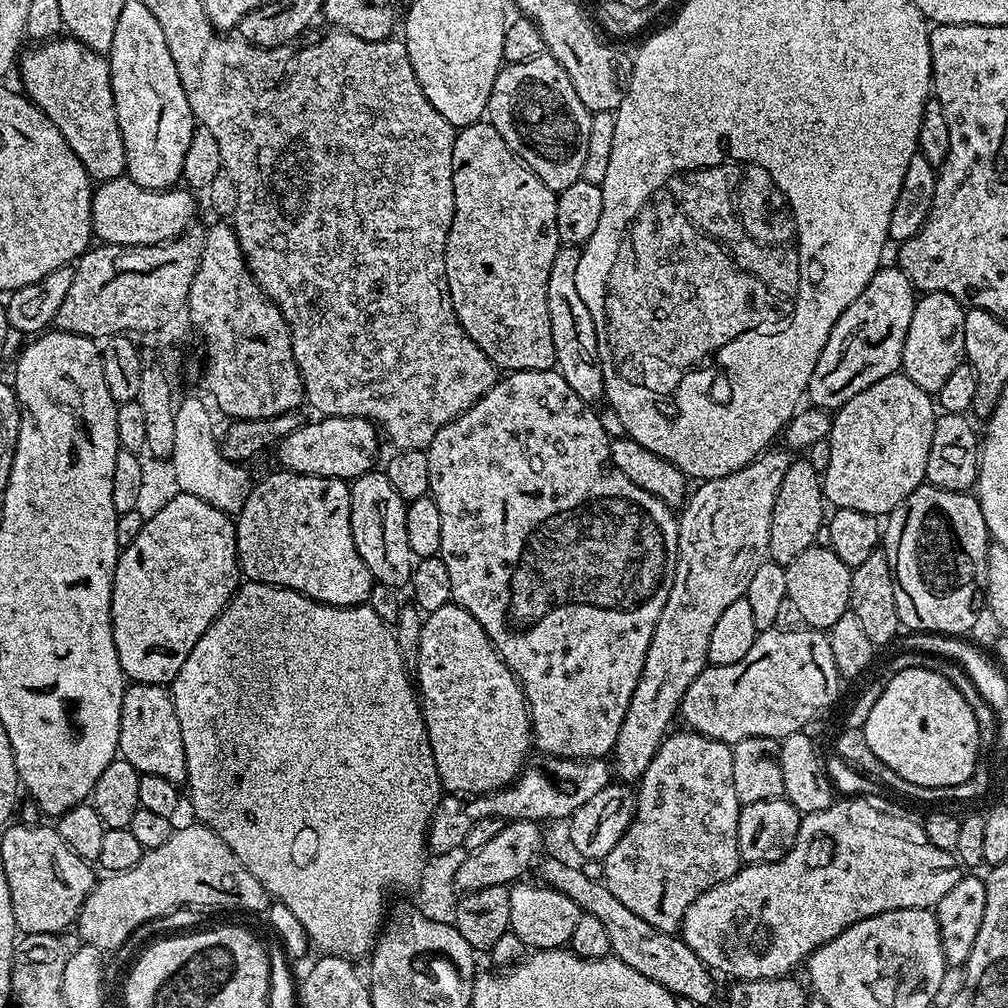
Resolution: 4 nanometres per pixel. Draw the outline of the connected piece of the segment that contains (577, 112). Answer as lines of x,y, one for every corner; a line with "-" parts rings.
541,54
526,62
501,67
494,90
490,90
486,120
553,192
566,190
566,186
581,179
586,145
590,143
592,113
582,106
570,74
552,56

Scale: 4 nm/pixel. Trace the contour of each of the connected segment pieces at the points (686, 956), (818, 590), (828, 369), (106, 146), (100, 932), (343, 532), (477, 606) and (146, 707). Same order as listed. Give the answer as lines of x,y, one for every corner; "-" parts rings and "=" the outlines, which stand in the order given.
556,856
543,860
538,864
539,883
545,888
553,888
569,896
580,907
583,915
598,918
598,922
602,922
606,929
606,934
610,934
611,955
626,962
626,966
638,970
638,974
650,978
650,982
658,982
681,1001
701,1006
708,1003
711,1005
717,999
717,977
712,969
702,962
702,958
698,958
698,954
694,954
694,950
686,946
686,942
679,935
658,930
650,926
650,922
642,922
642,918
634,914
634,910
629,910
619,898
614,898
603,880
589,879
580,866
567,864
=
813,546
802,550
798,558
787,561
786,574
787,603
796,607
796,612
805,620
807,627
812,630
827,630
842,618
842,614
850,611
852,595
852,569
834,554
831,546
=
891,267
879,268
874,278
866,282
866,290
862,290
838,318
818,358
818,366
814,366
814,374
810,374
806,396
811,407
841,408
854,394
862,394
866,386
874,386
874,382
901,371
902,350
910,330
910,318
914,318
918,293
901,268
=
53,38
37,43
29,52
21,51
18,72
19,68
20,80
24,83
23,95
41,108
50,122
54,122
93,181
103,182
125,175
126,150
118,130
107,59
78,39
=
192,822
189,828
177,827
173,831
170,838
166,838
166,842
162,842
162,846
157,848
149,848
145,851
143,858
138,862
138,866
130,866
130,870
122,870
121,872
110,872
101,875
96,883
92,885
90,894
80,907
80,913
76,916
74,932
77,932
83,943
99,948
105,954
115,953
118,946
122,946
122,942
126,942
126,938
130,938
130,934
134,934
138,930
138,926
142,926
146,922
150,922
159,916
169,916
171,912
184,910
187,904
201,904
204,908
241,908
244,912
260,912
267,913
270,903
270,897
267,890
262,886
262,882
258,882
258,878
254,878
254,874
250,874
250,870
246,870
246,866
234,854
234,850
230,850
230,846
222,838
218,838
218,834
214,834
208,828
199,822
=
275,470
265,480
257,479
252,493
242,506
236,522
236,549
240,559
241,573
257,584
272,584
275,588
289,588
339,608
349,608
365,603
372,593
373,578
366,570
366,562
354,546
354,534
350,530
349,481
335,480
325,476
307,476
301,472
=
559,371
508,372
501,375
496,385
486,390
486,394
482,394
470,410
442,426
426,449
430,462
428,490
442,518
442,542
438,554
442,562
446,562
446,570
450,574
451,603
478,618
478,626
486,630
490,642
515,674
528,704
535,747
540,747
545,757
561,760
599,760
615,748
618,730
622,730
622,718
626,718
634,686
638,686
638,678
646,662
646,650
650,646
654,626
662,614
662,606
666,606
666,598
670,598
676,559
680,556
680,526
673,509
661,502
656,492
634,486
634,482
630,482
630,478
614,466
610,454
610,435
596,410
593,405
578,398
574,390
570,390
570,382
566,382
=
133,683
125,687
120,719
119,755
134,770
143,775
158,774
177,786
188,779
186,774
186,750
182,742
182,726
178,726
178,714
174,710
171,691
159,684

